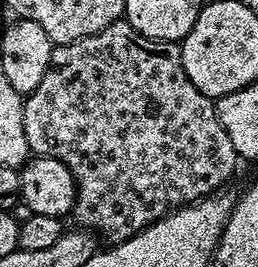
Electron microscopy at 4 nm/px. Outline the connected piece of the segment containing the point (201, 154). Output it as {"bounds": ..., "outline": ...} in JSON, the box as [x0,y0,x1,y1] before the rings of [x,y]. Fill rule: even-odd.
{"bounds":[23,20,238,243],"outline":[[[127,20],[116,21],[106,27],[101,33],[78,39],[69,45],[57,45],[52,51],[52,62],[48,64],[46,75],[42,75],[42,83],[34,87],[34,91],[23,98],[24,127],[26,143],[31,152],[38,157],[49,157],[66,163],[70,175],[76,181],[76,206],[72,208],[71,216],[76,217],[75,224],[87,229],[105,242],[115,243],[130,239],[136,233],[141,233],[146,226],[152,225],[160,217],[166,217],[174,209],[190,205],[202,197],[211,197],[213,193],[223,190],[224,184],[232,177],[238,158],[234,151],[234,143],[230,143],[230,135],[222,127],[216,114],[213,98],[207,97],[194,83],[190,83],[190,75],[182,67],[180,46],[175,41],[155,41],[128,24]]]}

